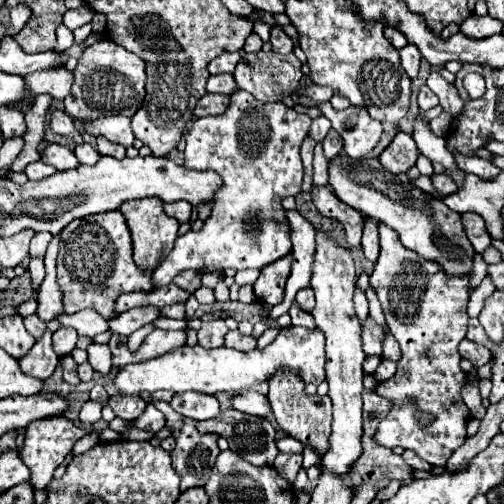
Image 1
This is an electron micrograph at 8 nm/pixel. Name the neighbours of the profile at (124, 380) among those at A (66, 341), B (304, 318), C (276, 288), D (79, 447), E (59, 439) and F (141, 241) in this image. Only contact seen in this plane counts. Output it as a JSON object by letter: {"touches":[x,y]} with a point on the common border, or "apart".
{"A":"apart","B":{"touches":[304,327]},"C":"apart","D":"apart","E":"apart","F":"apart"}

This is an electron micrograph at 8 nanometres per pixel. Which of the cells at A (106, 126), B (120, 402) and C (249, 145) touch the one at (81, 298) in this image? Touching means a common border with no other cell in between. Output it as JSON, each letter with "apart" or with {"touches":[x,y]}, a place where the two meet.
{"A":"apart","B":"apart","C":{"touches":[151,281]}}

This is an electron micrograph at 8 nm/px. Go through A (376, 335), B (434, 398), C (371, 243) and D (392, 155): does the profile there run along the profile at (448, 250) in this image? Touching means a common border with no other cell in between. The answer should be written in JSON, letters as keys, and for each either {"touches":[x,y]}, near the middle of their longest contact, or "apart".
{"A":"apart","B":{"touches":[419,254]},"C":{"touches":[373,218]},"D":{"touches":[387,169]}}

